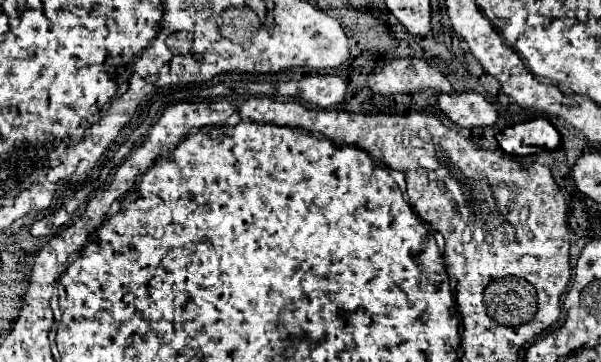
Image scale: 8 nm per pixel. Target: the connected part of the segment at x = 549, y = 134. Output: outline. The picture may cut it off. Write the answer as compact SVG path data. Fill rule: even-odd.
M531 119L503 129L497 135L499 147L509 155L535 155L561 145L561 135L547 119Z

